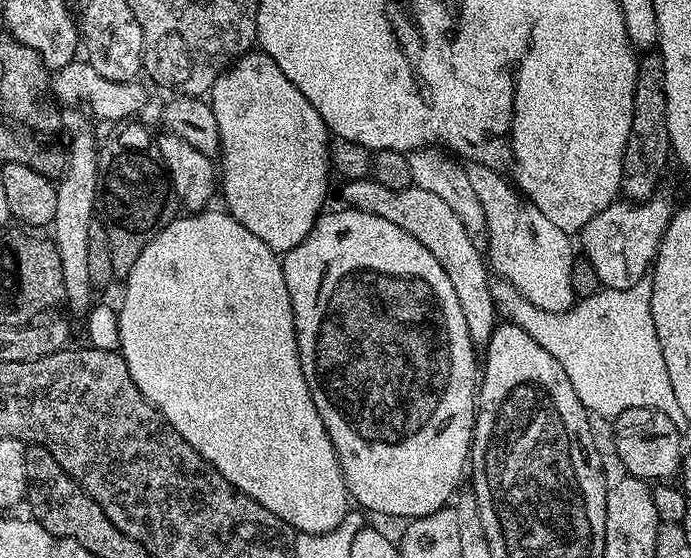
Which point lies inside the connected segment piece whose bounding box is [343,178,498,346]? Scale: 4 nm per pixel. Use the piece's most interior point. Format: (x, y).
(423, 215)

